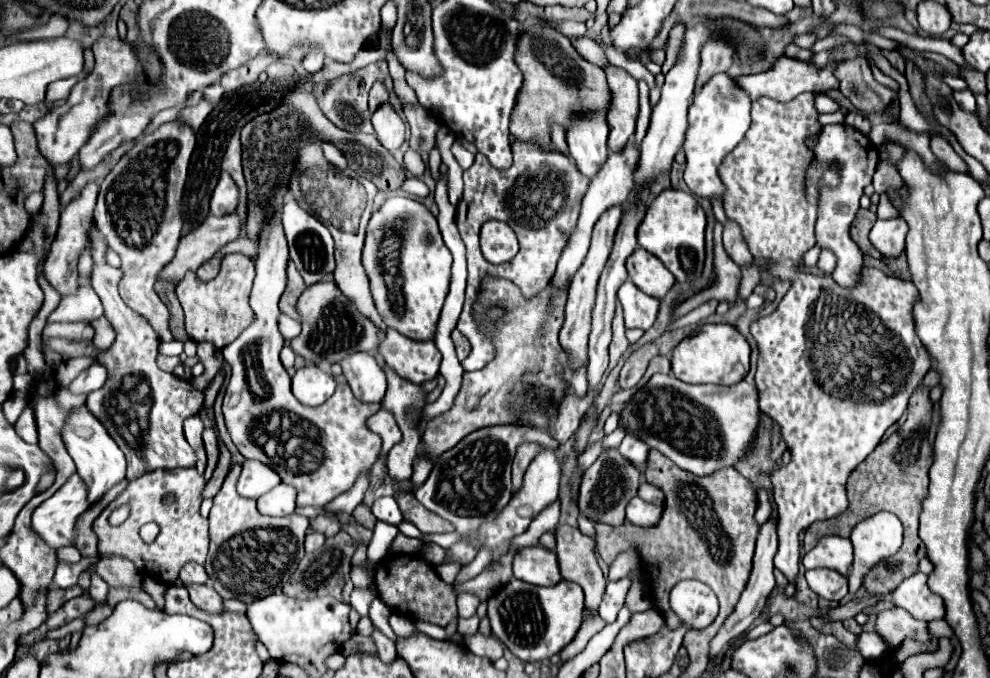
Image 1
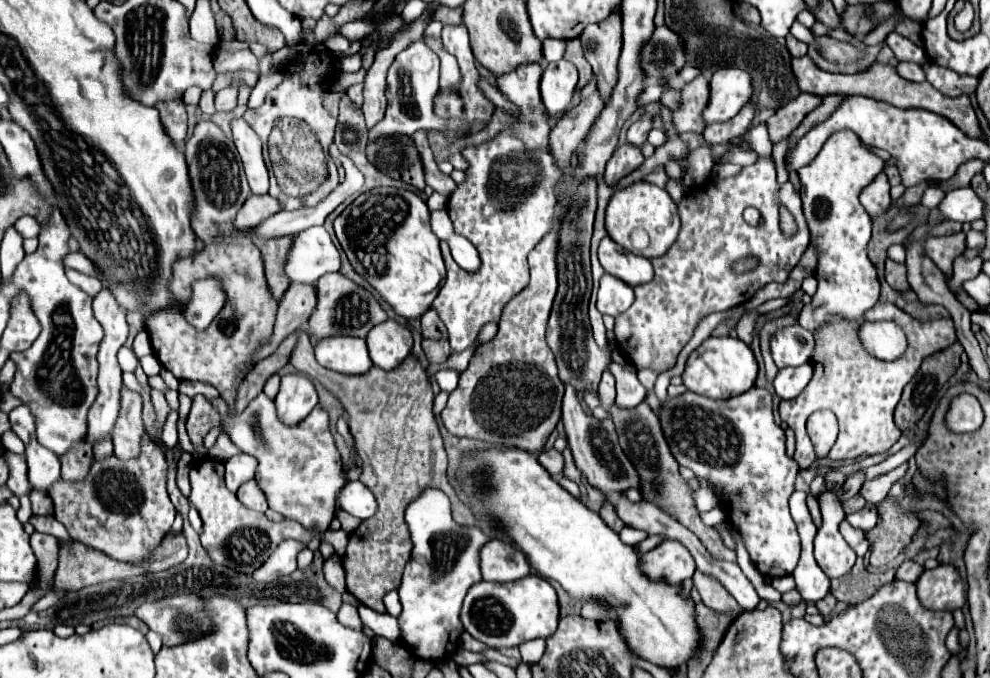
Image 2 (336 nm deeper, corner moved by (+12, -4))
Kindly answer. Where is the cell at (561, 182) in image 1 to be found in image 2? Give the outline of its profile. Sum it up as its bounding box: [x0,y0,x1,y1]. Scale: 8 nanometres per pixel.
[432,63,560,353]

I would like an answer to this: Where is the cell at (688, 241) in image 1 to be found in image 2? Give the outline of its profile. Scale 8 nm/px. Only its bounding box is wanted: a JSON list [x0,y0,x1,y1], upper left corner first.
[606,181,680,259]

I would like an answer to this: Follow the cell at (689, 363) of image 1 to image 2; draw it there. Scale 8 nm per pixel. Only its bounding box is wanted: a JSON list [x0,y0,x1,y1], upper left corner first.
[684,337,758,399]

